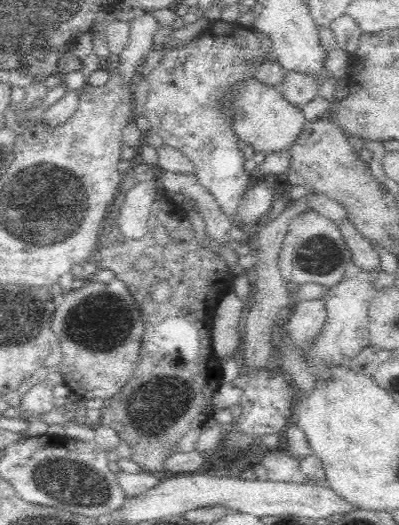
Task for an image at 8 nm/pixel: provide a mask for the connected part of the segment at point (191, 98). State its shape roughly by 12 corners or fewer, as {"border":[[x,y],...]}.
{"border":[[213,21],[148,73],[144,117],[232,225],[252,177],[215,96],[254,29]]}

